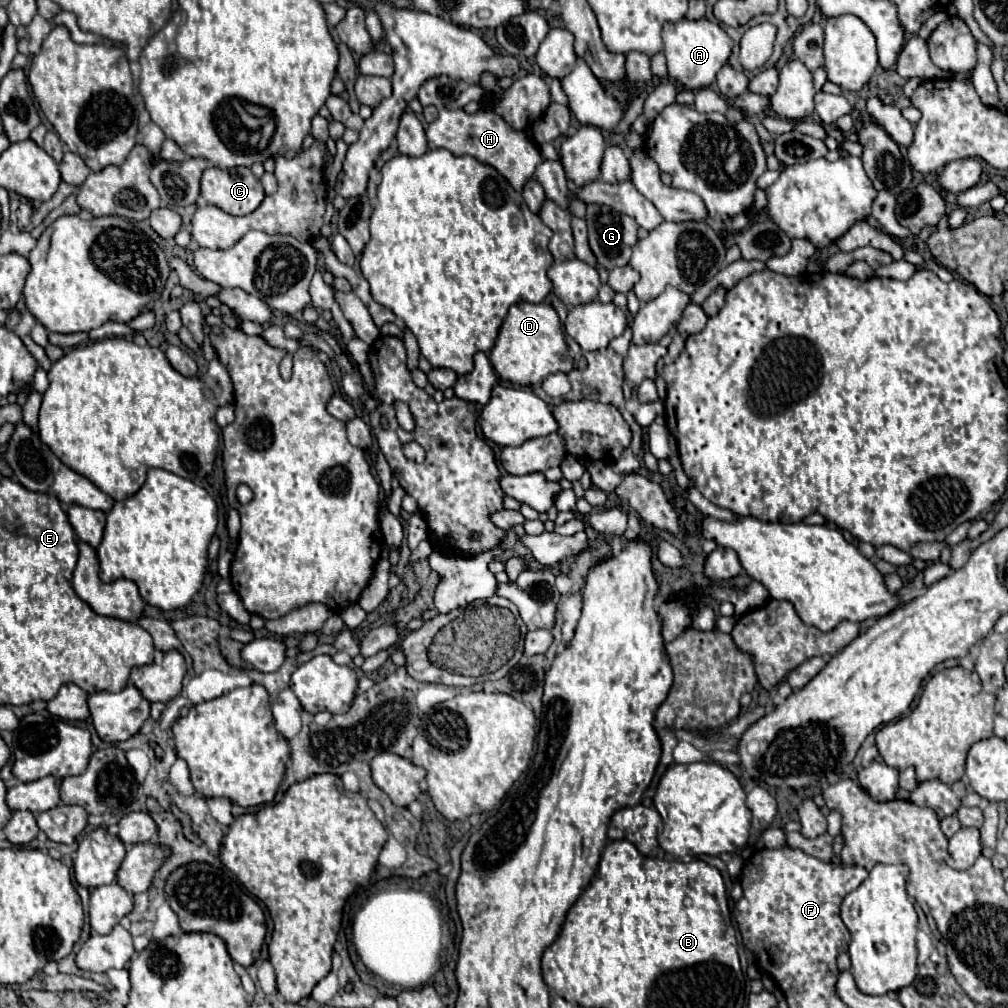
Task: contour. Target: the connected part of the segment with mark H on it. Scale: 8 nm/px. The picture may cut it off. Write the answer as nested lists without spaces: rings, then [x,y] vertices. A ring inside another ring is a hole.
[[[462,108],[456,110],[440,110],[438,118],[426,128],[428,148],[446,148],[454,152],[456,156],[468,154],[476,160],[480,160],[486,166],[492,166],[498,170],[516,192],[522,192],[522,186],[526,180],[534,176],[534,168],[538,166],[538,160],[544,160],[536,148],[536,144],[526,136],[526,132],[510,128],[498,114],[492,110],[478,110],[476,114],[468,114]]]

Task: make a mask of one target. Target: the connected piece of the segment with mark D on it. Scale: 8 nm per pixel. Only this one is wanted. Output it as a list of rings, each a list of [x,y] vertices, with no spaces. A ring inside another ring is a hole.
[[[544,302],[514,304],[508,310],[504,324],[500,328],[500,334],[494,342],[494,348],[490,352],[490,362],[502,380],[512,382],[516,386],[540,384],[548,374],[570,372],[572,358],[566,354],[566,342],[564,342],[564,334],[562,334],[556,310]]]

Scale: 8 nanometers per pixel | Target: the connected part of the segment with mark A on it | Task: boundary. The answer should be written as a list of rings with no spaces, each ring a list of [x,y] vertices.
[[[680,20],[680,22],[666,22],[662,28],[664,40],[664,54],[668,60],[668,76],[672,80],[682,82],[690,90],[706,88],[716,80],[716,72],[728,62],[732,52],[732,38],[714,22],[702,20]]]

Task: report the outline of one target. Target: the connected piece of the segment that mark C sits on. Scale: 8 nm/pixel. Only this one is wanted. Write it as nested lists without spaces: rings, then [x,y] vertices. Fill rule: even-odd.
[[[206,168],[202,174],[202,198],[232,216],[246,216],[254,212],[262,200],[264,190],[250,168]]]

